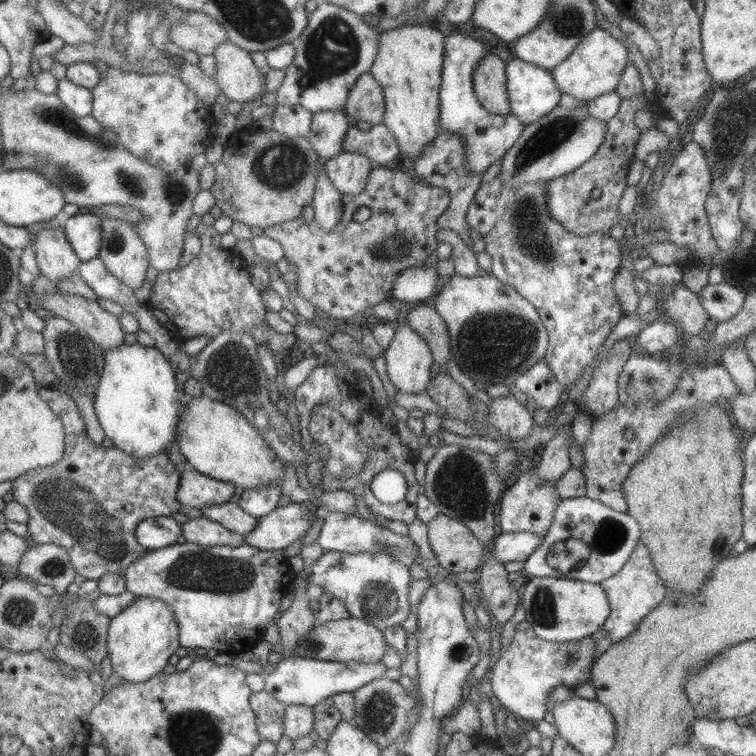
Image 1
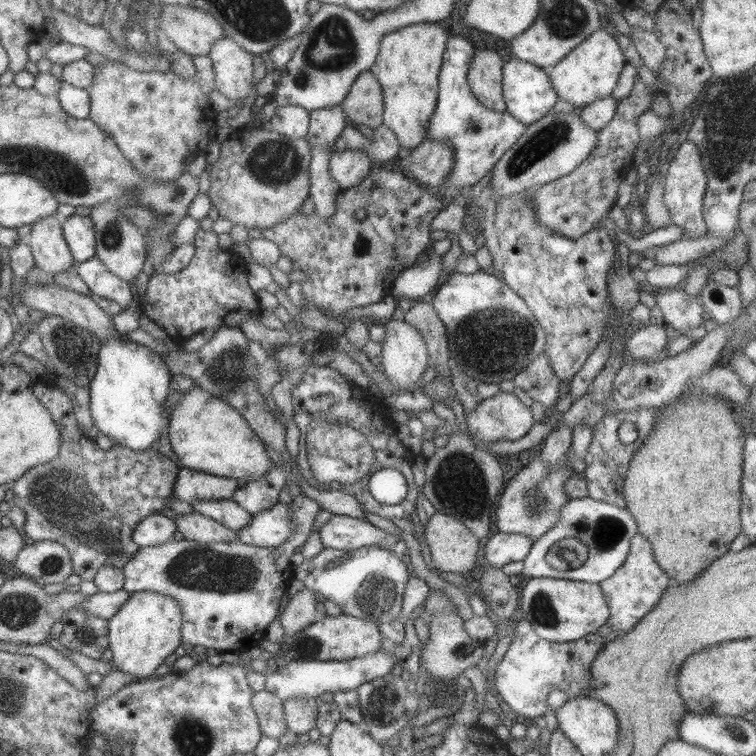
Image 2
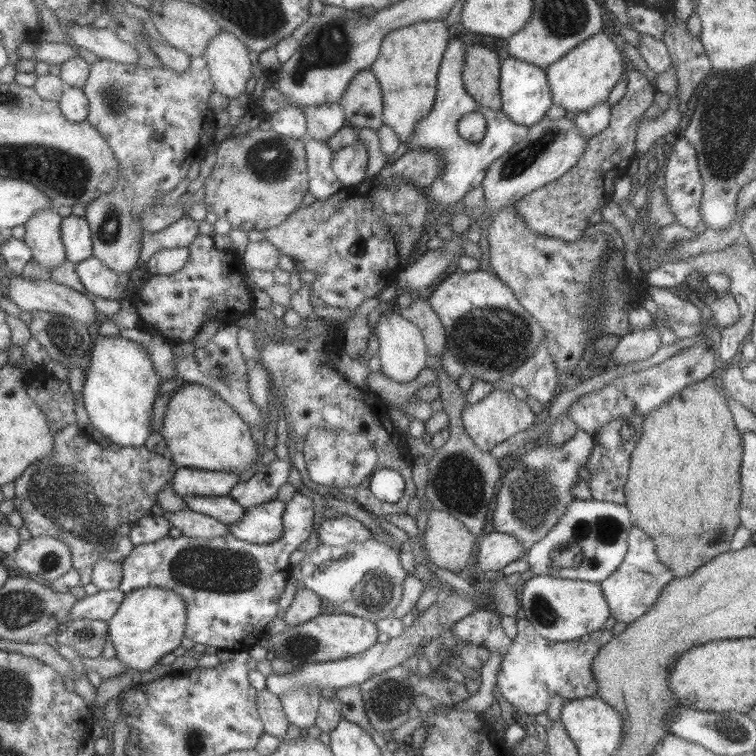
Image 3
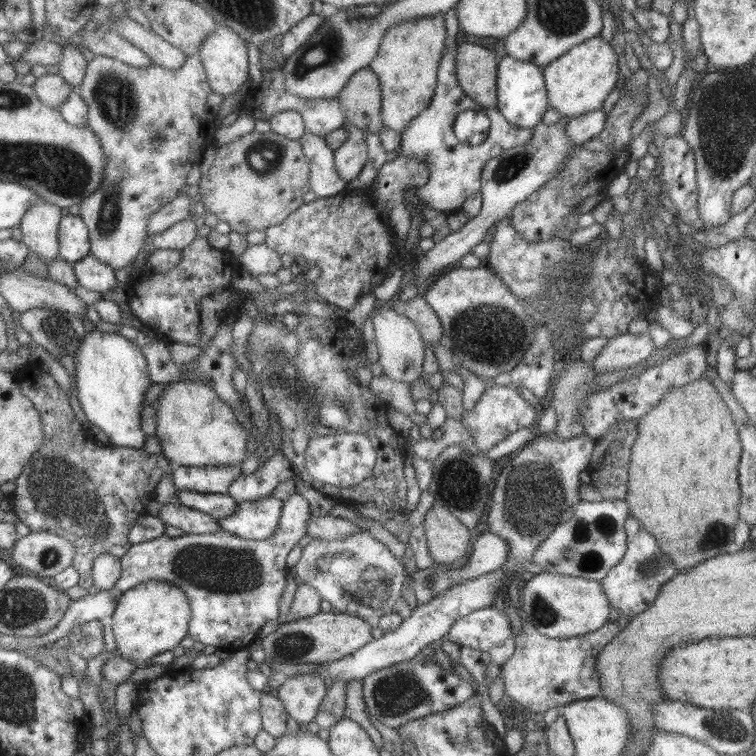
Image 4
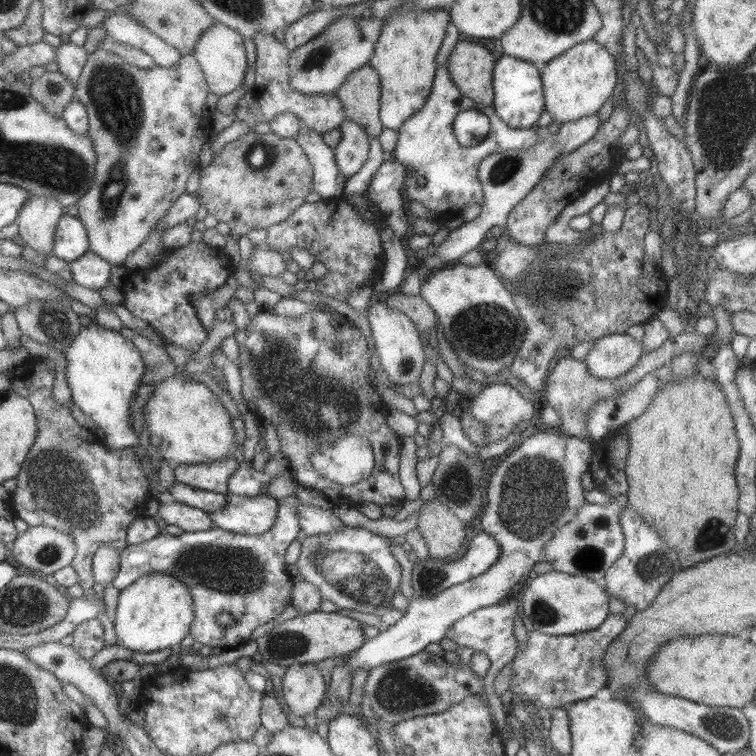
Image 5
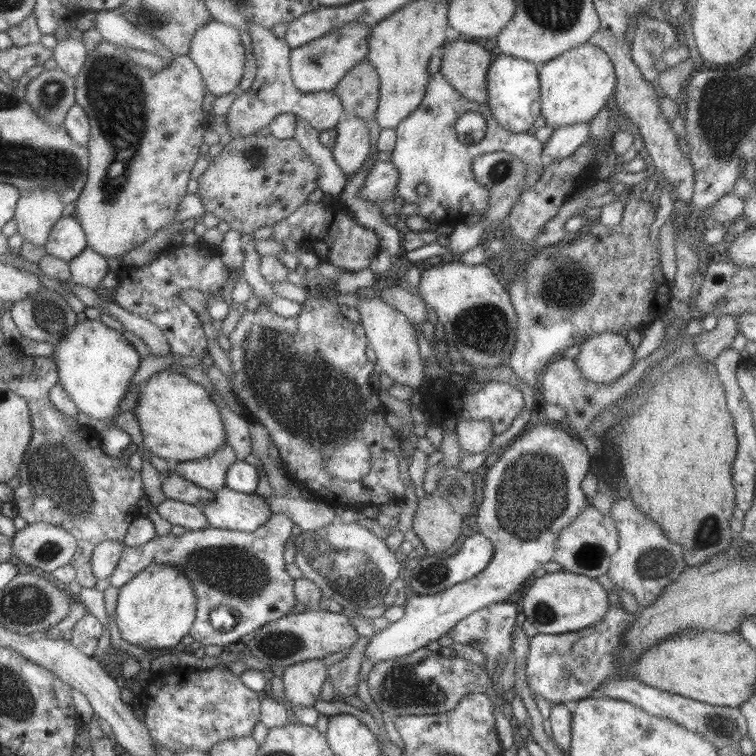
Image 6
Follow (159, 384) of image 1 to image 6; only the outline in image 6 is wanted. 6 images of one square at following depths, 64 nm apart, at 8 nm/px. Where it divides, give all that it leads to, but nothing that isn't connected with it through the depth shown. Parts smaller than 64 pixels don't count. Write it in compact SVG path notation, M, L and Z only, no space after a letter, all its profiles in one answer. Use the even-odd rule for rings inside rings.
M85 319L53 344L50 357L57 367L57 383L67 392L78 412L87 417L108 423L108 430L100 435L101 452L110 458L117 458L132 443L127 430L119 426L121 417L117 414L119 400L127 392L127 382L135 374L141 357L131 343L116 330L107 328L99 319Z

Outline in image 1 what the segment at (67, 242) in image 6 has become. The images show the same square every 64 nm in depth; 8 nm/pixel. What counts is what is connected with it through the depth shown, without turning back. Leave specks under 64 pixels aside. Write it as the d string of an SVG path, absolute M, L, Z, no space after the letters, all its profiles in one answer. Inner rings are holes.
M75 213L62 230L80 262L97 257L101 242L101 220L93 213Z

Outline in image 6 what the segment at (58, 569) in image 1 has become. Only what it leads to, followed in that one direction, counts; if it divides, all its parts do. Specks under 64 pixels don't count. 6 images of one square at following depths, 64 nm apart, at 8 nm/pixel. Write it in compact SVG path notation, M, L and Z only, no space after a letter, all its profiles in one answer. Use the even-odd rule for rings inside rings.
M45 522L27 524L17 530L11 539L12 555L23 563L25 569L39 568L44 575L49 575L56 568L70 564L77 551L76 539L62 527Z

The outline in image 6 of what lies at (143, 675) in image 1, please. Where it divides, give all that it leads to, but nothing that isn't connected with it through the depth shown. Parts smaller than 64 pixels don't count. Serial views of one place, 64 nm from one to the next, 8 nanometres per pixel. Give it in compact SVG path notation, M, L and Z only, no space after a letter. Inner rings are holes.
M151 564L118 587L114 619L120 636L125 642L145 651L174 650L177 642L188 634L195 613L193 586L170 565Z

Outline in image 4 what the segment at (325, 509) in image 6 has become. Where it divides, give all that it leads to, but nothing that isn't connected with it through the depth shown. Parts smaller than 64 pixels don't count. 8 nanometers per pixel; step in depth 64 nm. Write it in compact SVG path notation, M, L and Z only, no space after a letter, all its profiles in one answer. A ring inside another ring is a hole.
M309 514L307 518L307 532L312 539L321 538L321 540L341 540L345 536L351 536L359 528L347 519L325 514L323 516L313 516Z

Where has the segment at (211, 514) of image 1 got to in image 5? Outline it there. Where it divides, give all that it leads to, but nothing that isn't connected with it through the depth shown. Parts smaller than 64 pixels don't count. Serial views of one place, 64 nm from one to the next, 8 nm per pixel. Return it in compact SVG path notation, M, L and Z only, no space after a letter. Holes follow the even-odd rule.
M173 482L168 492L176 502L206 513L219 511L227 505L227 498L223 494L199 491L177 482Z

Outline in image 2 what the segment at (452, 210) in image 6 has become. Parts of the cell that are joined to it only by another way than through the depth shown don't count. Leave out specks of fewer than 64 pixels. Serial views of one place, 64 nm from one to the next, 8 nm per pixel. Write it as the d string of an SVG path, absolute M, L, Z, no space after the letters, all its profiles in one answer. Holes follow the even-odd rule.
M449 35L447 39L445 50L442 56L442 64L440 66L440 72L438 75L438 93L435 104L435 110L425 126L425 133L427 138L431 141L445 141L453 147L453 168L451 168L451 174L447 178L447 184L445 186L439 186L436 190L438 194L447 196L447 198L453 199L455 193L463 187L463 185L476 184L478 180L481 180L487 172L491 171L491 168L496 164L496 161L501 158L501 155L515 144L515 141L523 135L526 130L526 125L519 120L514 119L513 116L506 112L495 112L485 108L471 93L469 84L466 77L469 68L469 60L473 58L475 54L475 46L469 42L471 39L462 39L459 35ZM469 124L475 124L475 127L469 127ZM477 128L477 129L475 129Z

